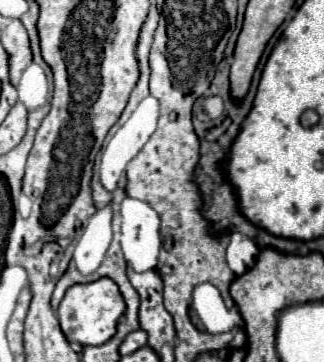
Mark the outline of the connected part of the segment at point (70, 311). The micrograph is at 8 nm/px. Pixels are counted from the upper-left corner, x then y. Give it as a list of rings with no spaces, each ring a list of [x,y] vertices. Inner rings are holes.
[[[99,278],[91,284],[75,284],[71,286],[59,308],[57,308],[57,318],[61,332],[69,342],[79,342],[81,346],[101,346],[105,344],[117,330],[117,322],[125,312],[125,302],[121,300],[121,292],[117,284],[109,278]]]

